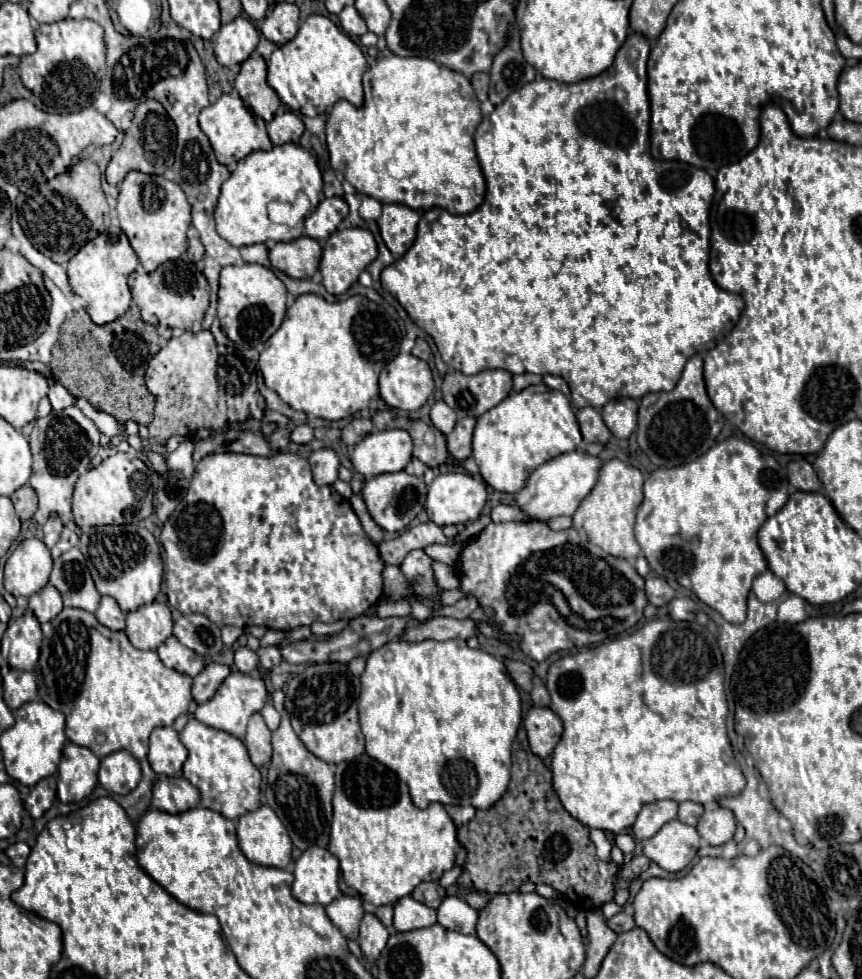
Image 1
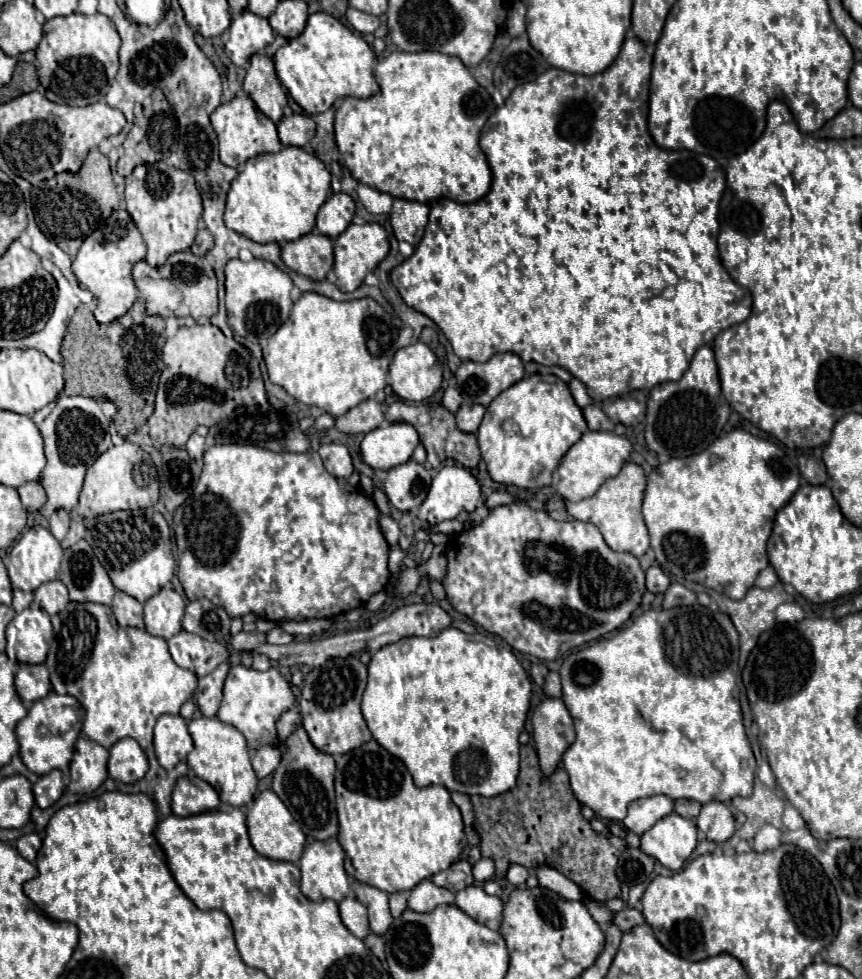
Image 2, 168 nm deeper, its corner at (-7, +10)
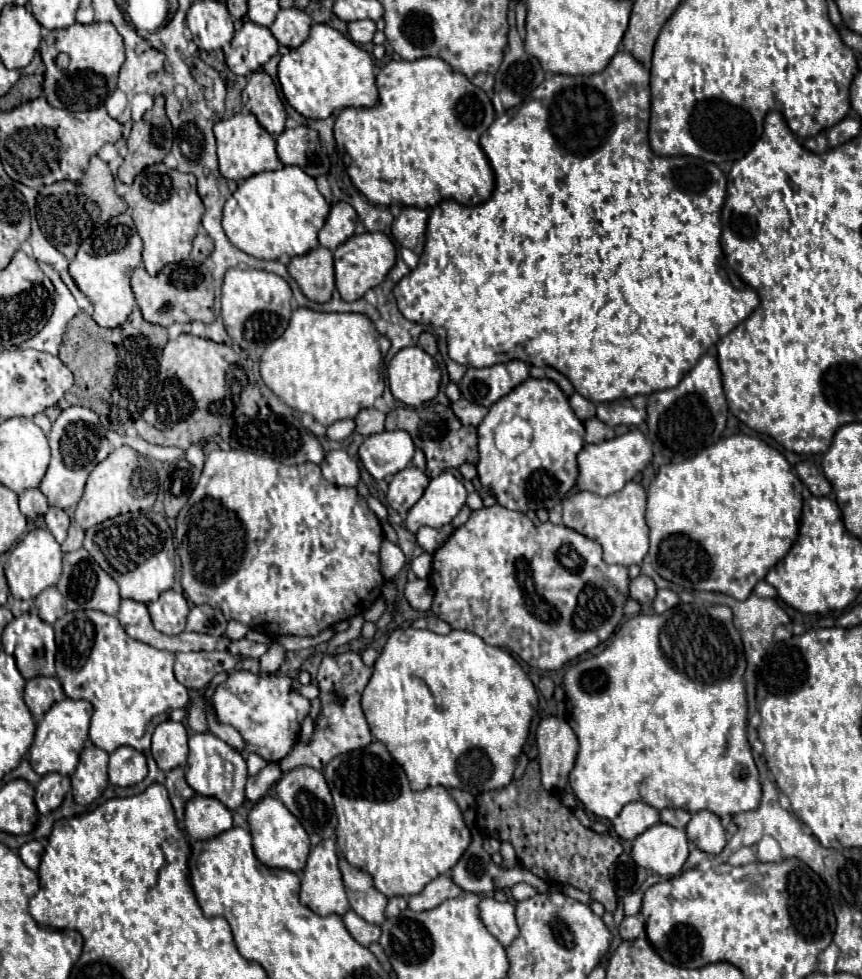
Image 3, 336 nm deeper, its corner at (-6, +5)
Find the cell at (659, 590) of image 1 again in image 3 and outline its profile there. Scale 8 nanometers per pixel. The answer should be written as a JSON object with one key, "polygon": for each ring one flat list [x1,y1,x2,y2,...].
{"polygon":[[639,574,635,580,631,580,631,598,645,604,645,602,653,602,657,594,657,586,655,582,645,576,645,574]]}

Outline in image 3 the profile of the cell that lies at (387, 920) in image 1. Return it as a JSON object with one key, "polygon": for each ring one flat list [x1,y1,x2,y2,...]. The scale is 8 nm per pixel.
{"polygon":[[391,898,389,904,387,904,387,910,385,910,385,916,387,918,393,918,393,916,399,916,403,910,407,908,407,900,405,898]]}

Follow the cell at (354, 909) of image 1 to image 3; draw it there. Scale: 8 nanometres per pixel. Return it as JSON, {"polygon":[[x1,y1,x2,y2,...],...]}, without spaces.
{"polygon":[[353,910,345,912,343,916,343,924,349,930,349,934,363,946,369,946,371,942,377,942,381,936,381,928,375,924,365,922,361,916,357,916]]}

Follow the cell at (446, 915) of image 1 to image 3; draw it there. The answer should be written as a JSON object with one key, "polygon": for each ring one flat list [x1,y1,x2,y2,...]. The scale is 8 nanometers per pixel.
{"polygon":[[483,896,479,902,479,916,485,928,503,944,509,946,519,934,515,922,515,906,509,902,497,902,491,896]]}

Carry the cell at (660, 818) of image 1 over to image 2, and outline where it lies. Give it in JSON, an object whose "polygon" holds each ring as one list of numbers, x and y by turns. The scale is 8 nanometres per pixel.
{"polygon":[[654,795,646,799,636,799,628,805,628,815,624,817,624,827,636,835,646,833,656,821,674,811,674,801,666,795]]}

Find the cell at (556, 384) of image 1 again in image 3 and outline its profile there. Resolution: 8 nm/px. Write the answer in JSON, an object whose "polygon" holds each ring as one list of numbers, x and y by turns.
{"polygon":[[575,392,569,398,569,402,571,402,571,408,575,410,575,414,577,414,579,420,587,420,587,418,593,418,595,416,595,404,589,402,587,398,583,398,579,392]]}

